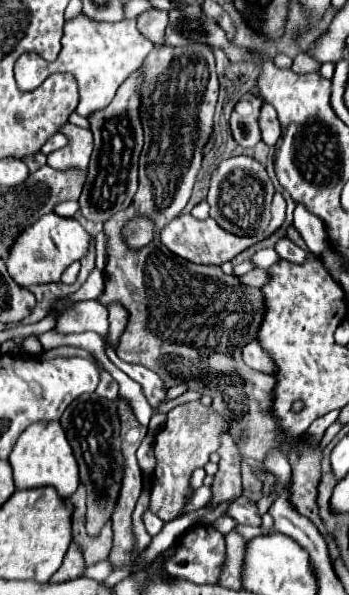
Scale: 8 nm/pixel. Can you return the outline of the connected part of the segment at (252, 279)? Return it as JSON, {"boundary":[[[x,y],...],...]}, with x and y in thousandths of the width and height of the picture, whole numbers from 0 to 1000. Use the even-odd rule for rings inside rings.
{"boundary":[[[734,452],[734,455],[716,455],[711,462],[699,462],[699,466],[688,466],[705,479],[716,479],[716,482],[751,482],[751,479],[762,479],[768,476],[768,455],[762,452]]]}

